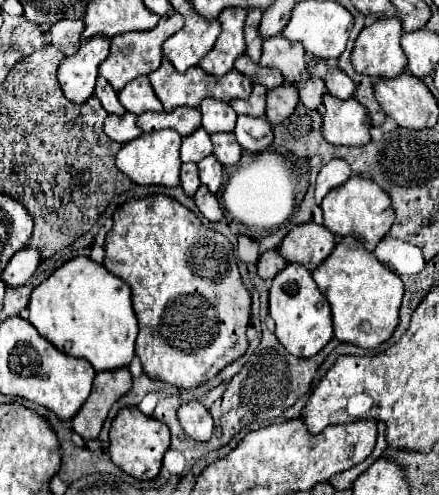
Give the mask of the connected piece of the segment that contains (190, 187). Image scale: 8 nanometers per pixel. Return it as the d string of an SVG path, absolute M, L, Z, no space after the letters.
M187 162L181 166L181 188L187 196L193 196L197 192L197 188L201 186L199 174L197 174L197 164L195 162Z

